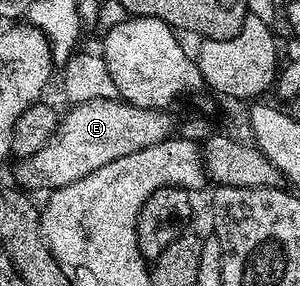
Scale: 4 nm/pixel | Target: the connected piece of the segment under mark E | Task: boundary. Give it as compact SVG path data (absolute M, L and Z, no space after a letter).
M119 99L114 100L95 100L94 102L82 102L81 104L71 105L67 109L69 112L59 117L54 134L46 142L46 146L42 146L42 150L38 150L32 156L21 159L20 164L20 180L24 184L29 184L32 188L44 188L43 190L51 190L53 188L61 188L70 182L78 182L78 178L86 178L86 174L94 174L94 170L98 170L98 166L106 166L106 162L114 162L114 158L126 158L126 154L134 154L146 150L150 146L154 146L158 142L169 139L174 132L174 124L172 128L172 112L162 108L139 108L133 104L126 104Z

